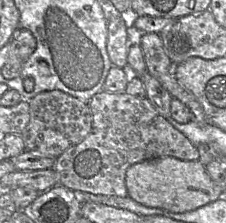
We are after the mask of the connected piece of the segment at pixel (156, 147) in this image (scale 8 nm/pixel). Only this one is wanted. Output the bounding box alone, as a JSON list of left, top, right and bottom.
[52,90,198,197]

